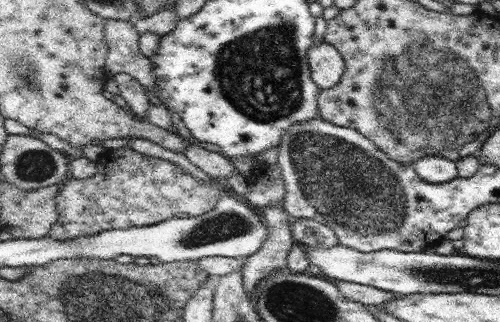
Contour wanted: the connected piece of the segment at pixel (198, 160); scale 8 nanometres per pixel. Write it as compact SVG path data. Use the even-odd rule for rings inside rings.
M175 127L171 133L187 137L189 145L185 147L183 155L189 159L191 165L195 165L197 169L201 169L211 181L215 181L215 179L225 179L227 181L227 177L231 177L231 175L237 173L237 169L231 165L231 161L225 155L213 153L213 151L207 151L207 149L201 149L197 145L193 145L193 139L189 135L185 135L179 127Z

